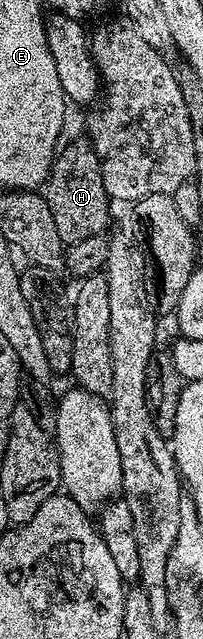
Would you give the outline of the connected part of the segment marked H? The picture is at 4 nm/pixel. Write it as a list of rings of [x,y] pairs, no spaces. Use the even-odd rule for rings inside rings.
[[[81,137],[72,139],[63,150],[61,147],[55,153],[44,183],[48,212],[52,212],[56,232],[60,232],[63,243],[66,244],[84,240],[93,234],[102,234],[105,231],[108,210],[112,207],[111,199],[106,196],[96,152],[90,147],[89,137]]]

